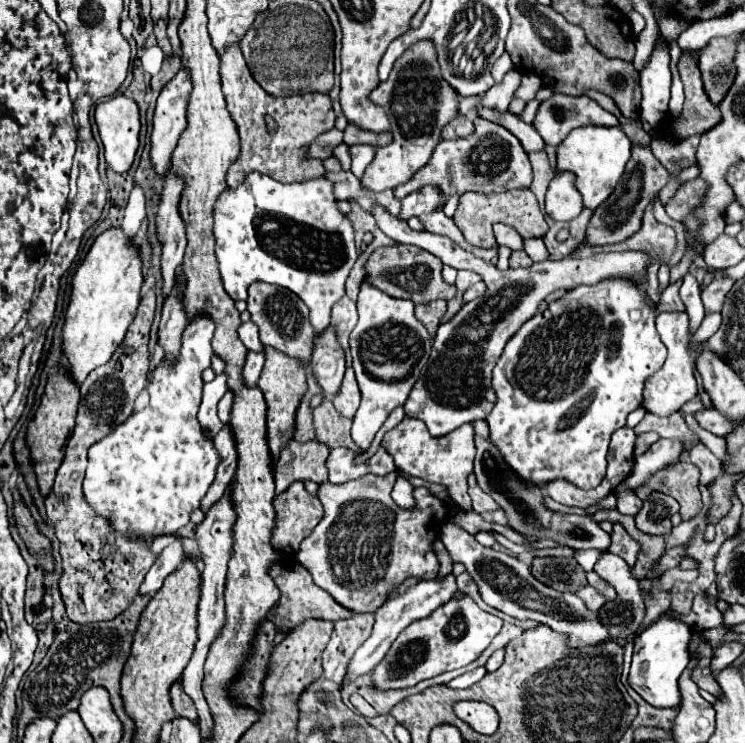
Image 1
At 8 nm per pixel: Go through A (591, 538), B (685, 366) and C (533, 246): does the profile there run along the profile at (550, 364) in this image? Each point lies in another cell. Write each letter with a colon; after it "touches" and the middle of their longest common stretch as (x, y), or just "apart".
A: touches (505, 458)
B: touches (663, 362)
C: apart

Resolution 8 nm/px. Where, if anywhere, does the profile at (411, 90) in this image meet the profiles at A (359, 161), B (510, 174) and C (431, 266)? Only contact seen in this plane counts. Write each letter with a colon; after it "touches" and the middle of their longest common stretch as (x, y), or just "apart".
A: touches (369, 164)
B: touches (420, 167)
C: apart

